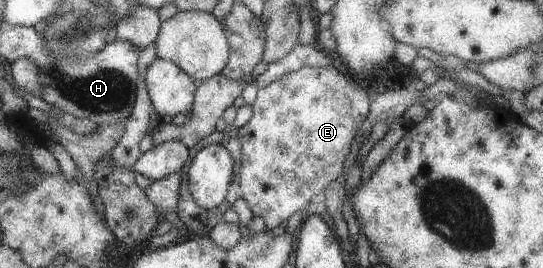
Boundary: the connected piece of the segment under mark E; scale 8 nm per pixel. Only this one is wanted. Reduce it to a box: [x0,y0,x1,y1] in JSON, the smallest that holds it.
[237,65,369,230]

